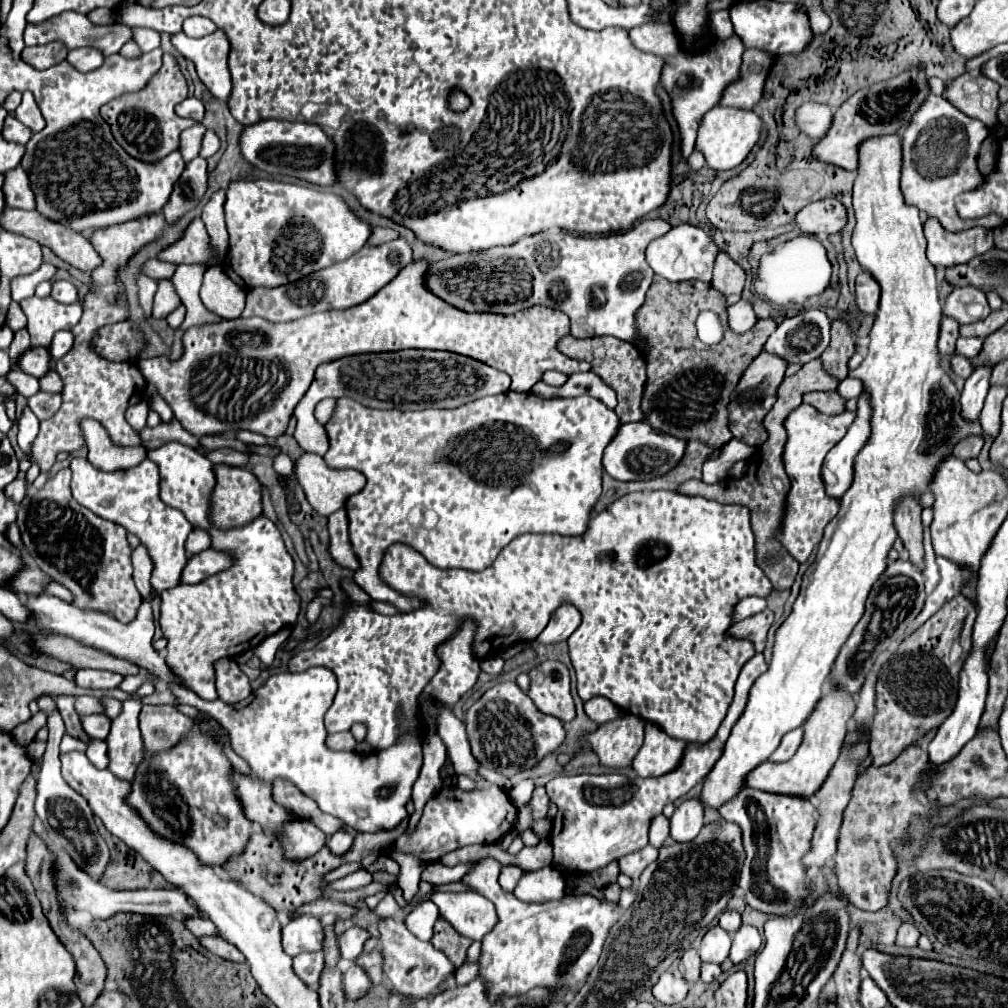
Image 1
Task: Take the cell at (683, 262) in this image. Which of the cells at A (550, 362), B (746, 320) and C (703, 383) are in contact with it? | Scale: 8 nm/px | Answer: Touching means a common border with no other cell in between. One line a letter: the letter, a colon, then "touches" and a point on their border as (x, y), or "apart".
A: apart
B: apart
C: touches (674, 280)

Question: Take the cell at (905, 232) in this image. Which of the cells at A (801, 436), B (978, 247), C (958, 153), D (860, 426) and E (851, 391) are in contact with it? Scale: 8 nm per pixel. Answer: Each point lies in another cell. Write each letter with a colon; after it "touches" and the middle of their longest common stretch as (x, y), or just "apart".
A: touches (830, 522)
B: touches (925, 249)
C: touches (901, 176)
D: touches (866, 442)
E: touches (858, 379)

